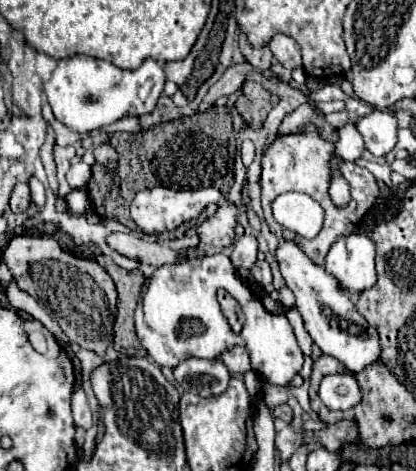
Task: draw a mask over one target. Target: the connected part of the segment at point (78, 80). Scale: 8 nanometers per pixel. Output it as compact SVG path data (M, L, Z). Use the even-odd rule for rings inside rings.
M75 55L57 63L53 77L45 81L45 95L57 121L67 125L71 131L85 133L111 125L123 117L153 113L165 81L167 77L163 65L153 59L145 59L135 71L123 71L107 61Z

